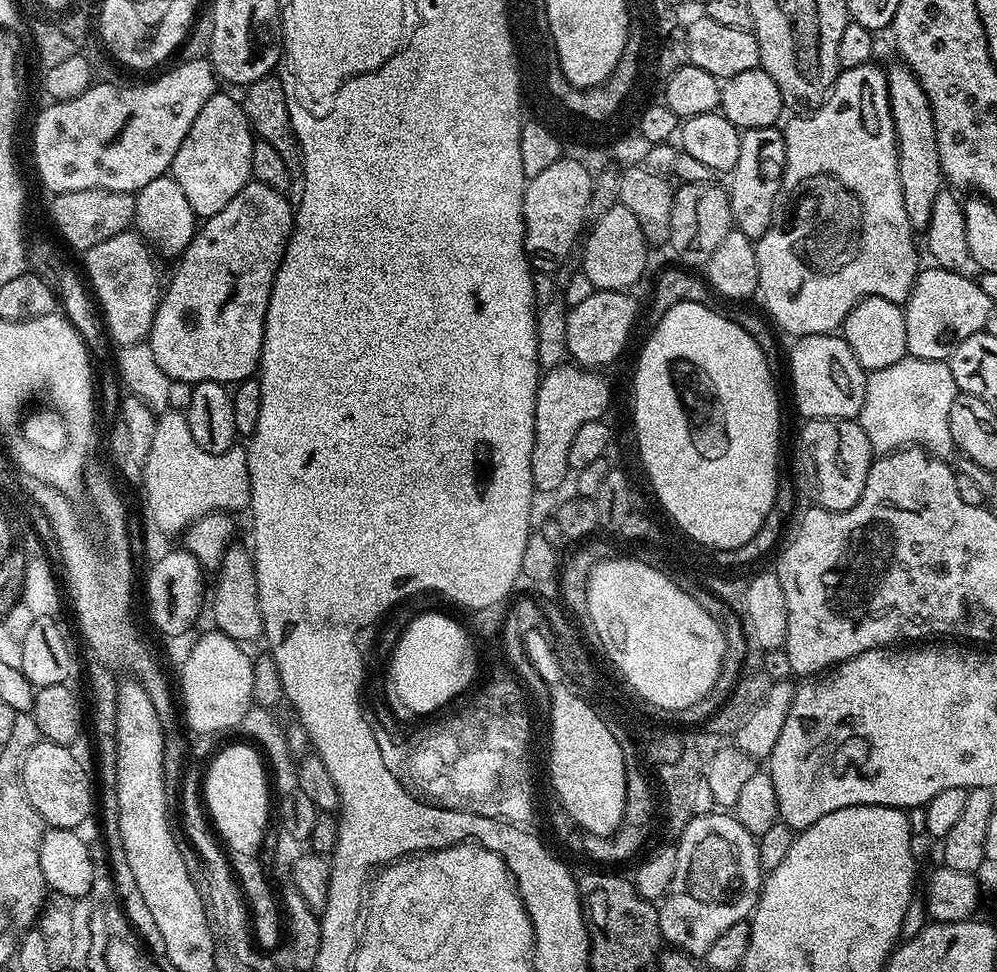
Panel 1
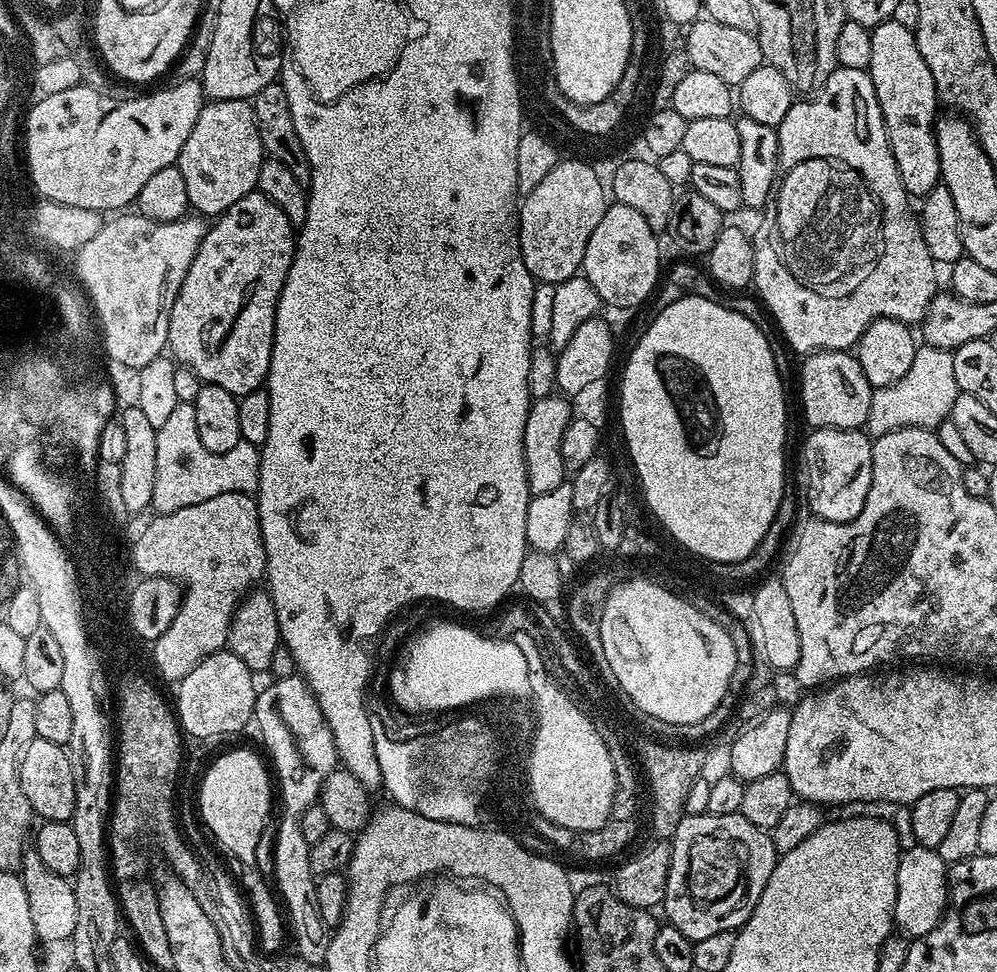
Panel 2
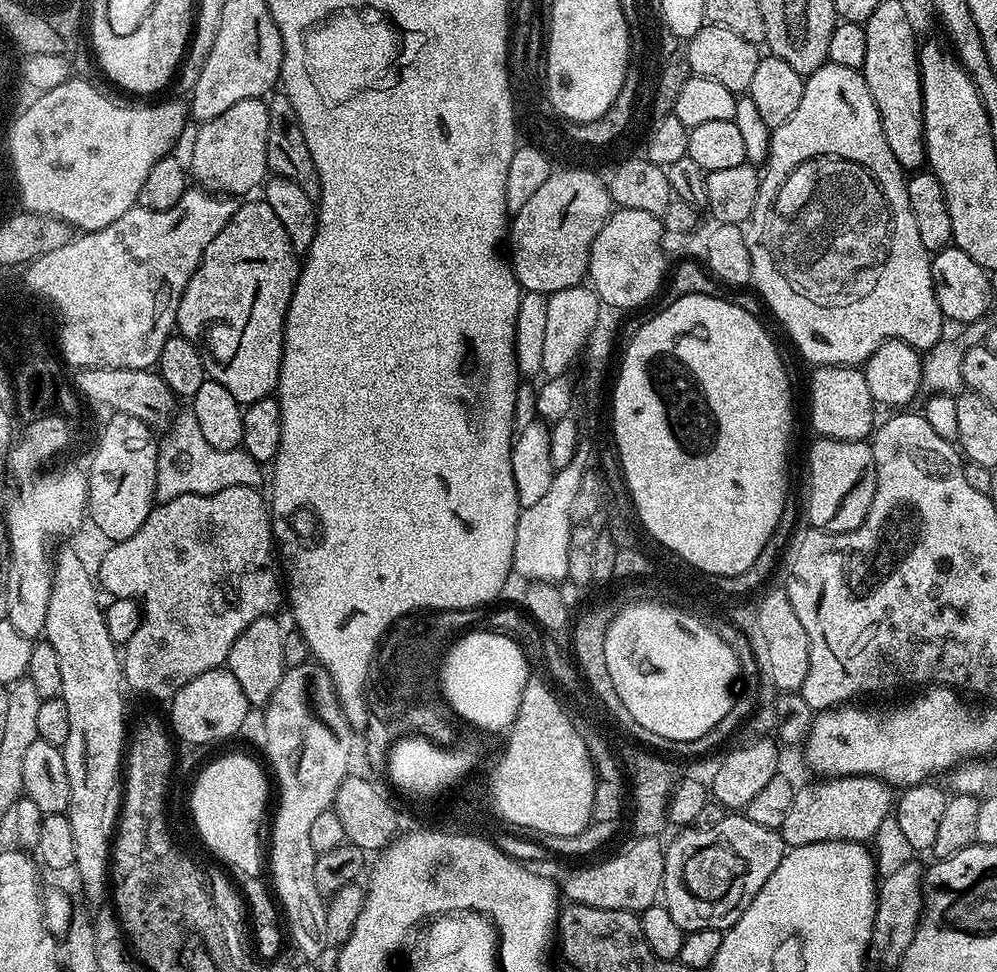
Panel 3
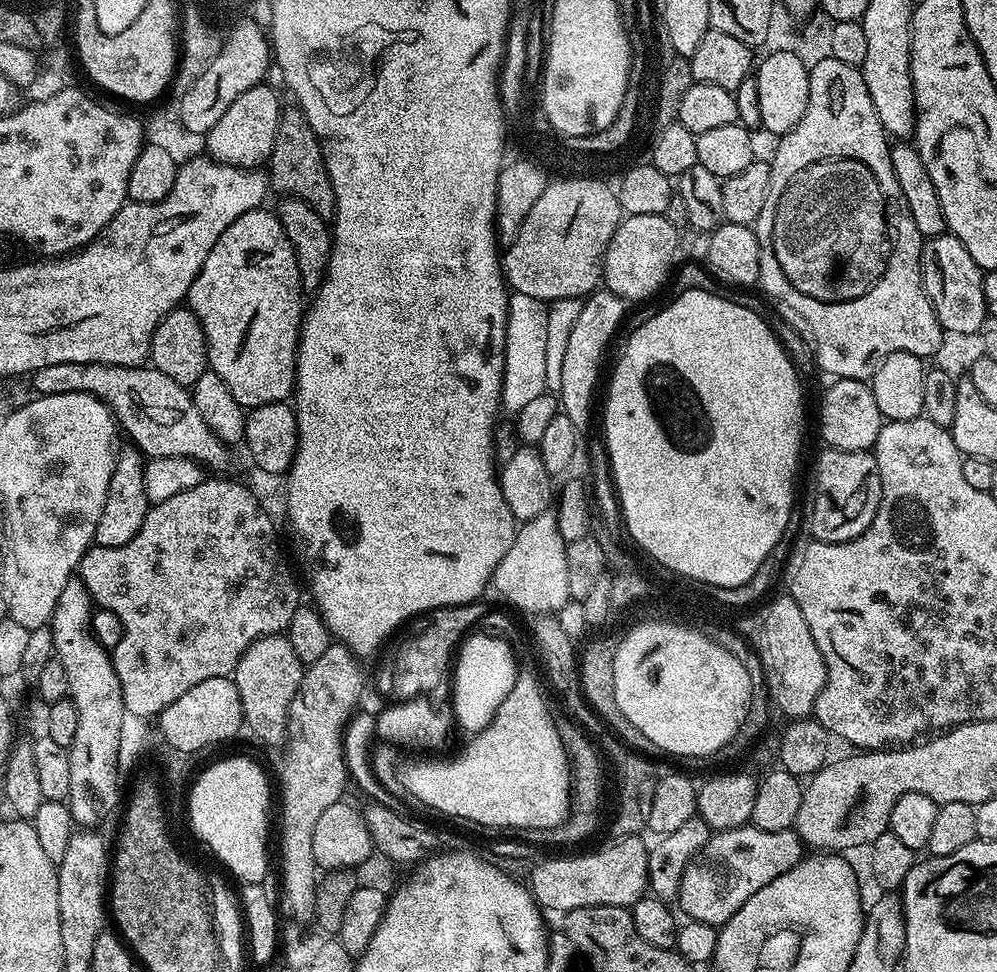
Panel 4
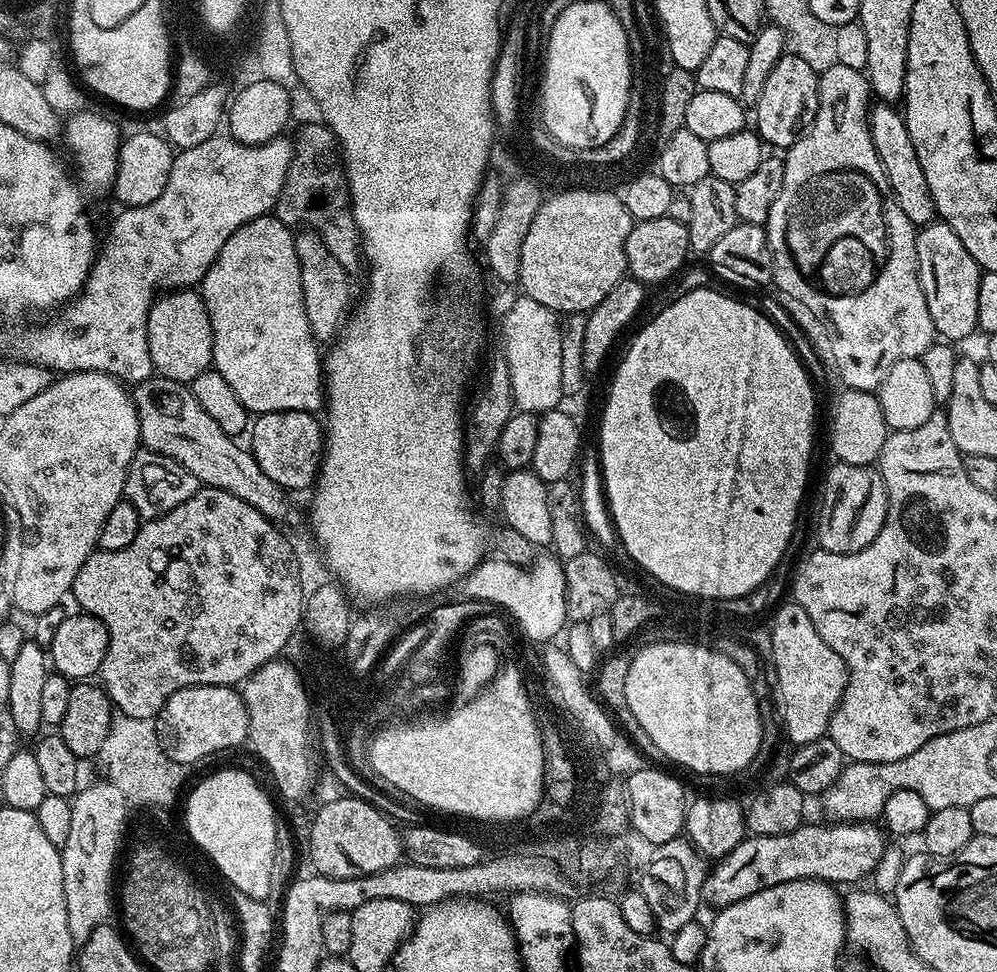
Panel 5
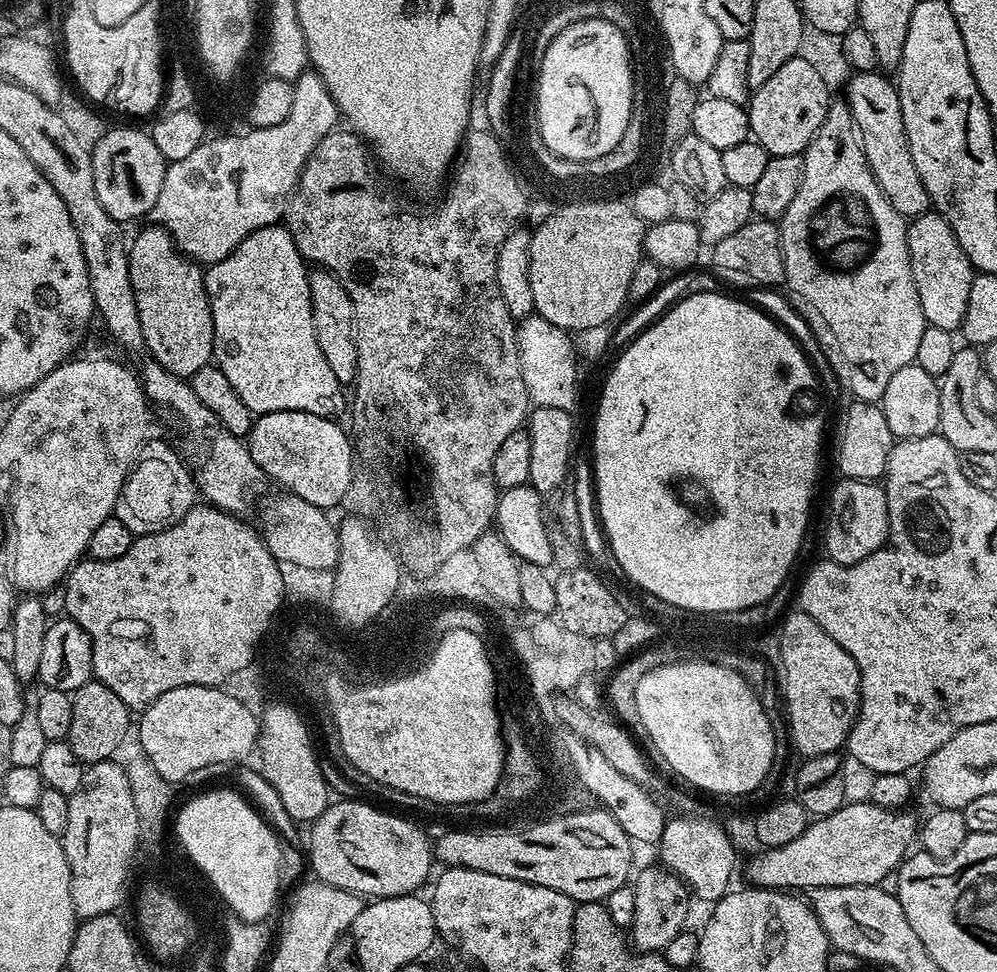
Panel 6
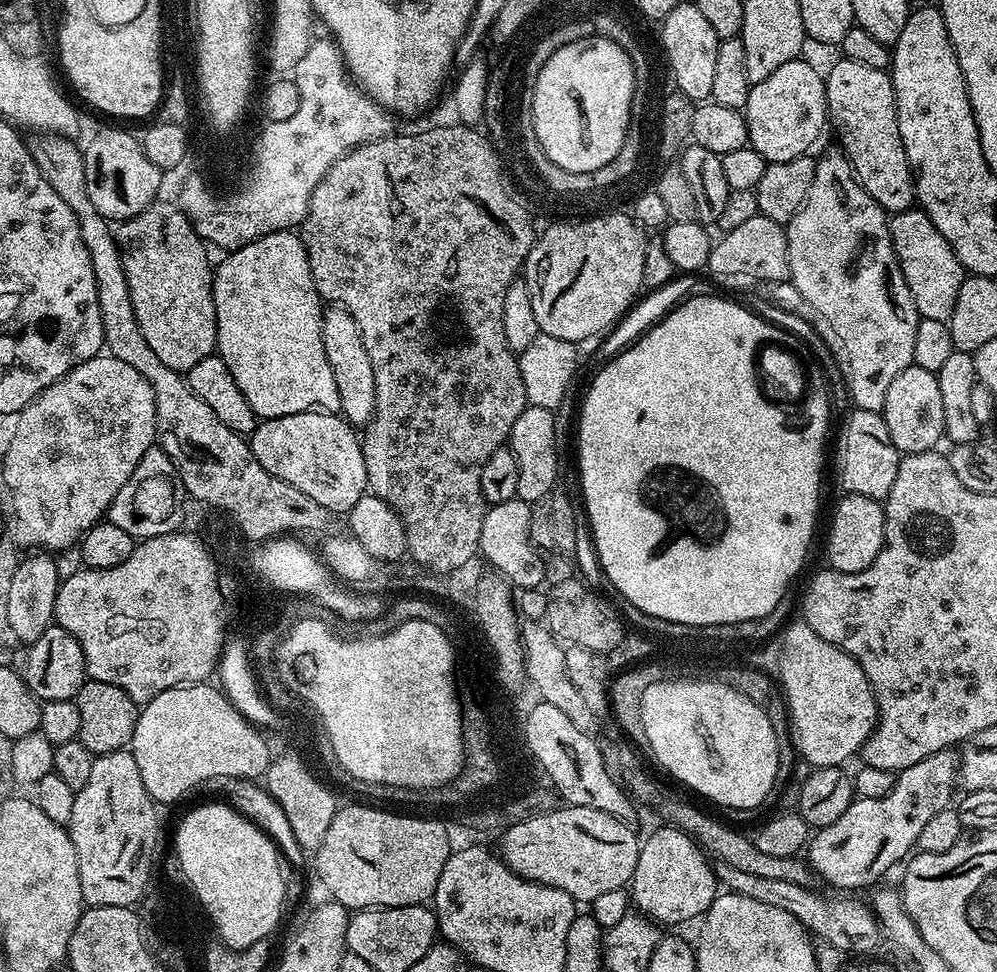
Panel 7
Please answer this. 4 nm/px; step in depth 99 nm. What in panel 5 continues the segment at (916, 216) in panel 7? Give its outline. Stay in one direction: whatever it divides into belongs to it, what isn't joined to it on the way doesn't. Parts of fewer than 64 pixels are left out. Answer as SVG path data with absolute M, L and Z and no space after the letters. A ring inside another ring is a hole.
M933 222L923 225L916 234L916 249L918 250L918 278L922 282L922 294L926 294L926 310L930 310L930 322L934 322L937 337L948 342L964 340L971 332L978 329L978 282L981 268L974 258L970 258L970 250L962 246L958 234L950 230L943 222Z

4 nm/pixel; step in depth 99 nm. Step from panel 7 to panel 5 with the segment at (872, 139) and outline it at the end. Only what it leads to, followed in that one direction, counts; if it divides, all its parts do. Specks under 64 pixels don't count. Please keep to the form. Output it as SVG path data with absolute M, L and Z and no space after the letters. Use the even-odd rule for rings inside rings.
M873 103L868 113L868 129L874 150L878 150L882 170L886 170L886 182L890 182L890 190L894 190L894 198L898 198L898 206L902 206L906 218L917 226L933 223L937 219L934 198L918 162L918 150L914 150L914 142L910 142L910 130L906 130L903 115L891 104Z

